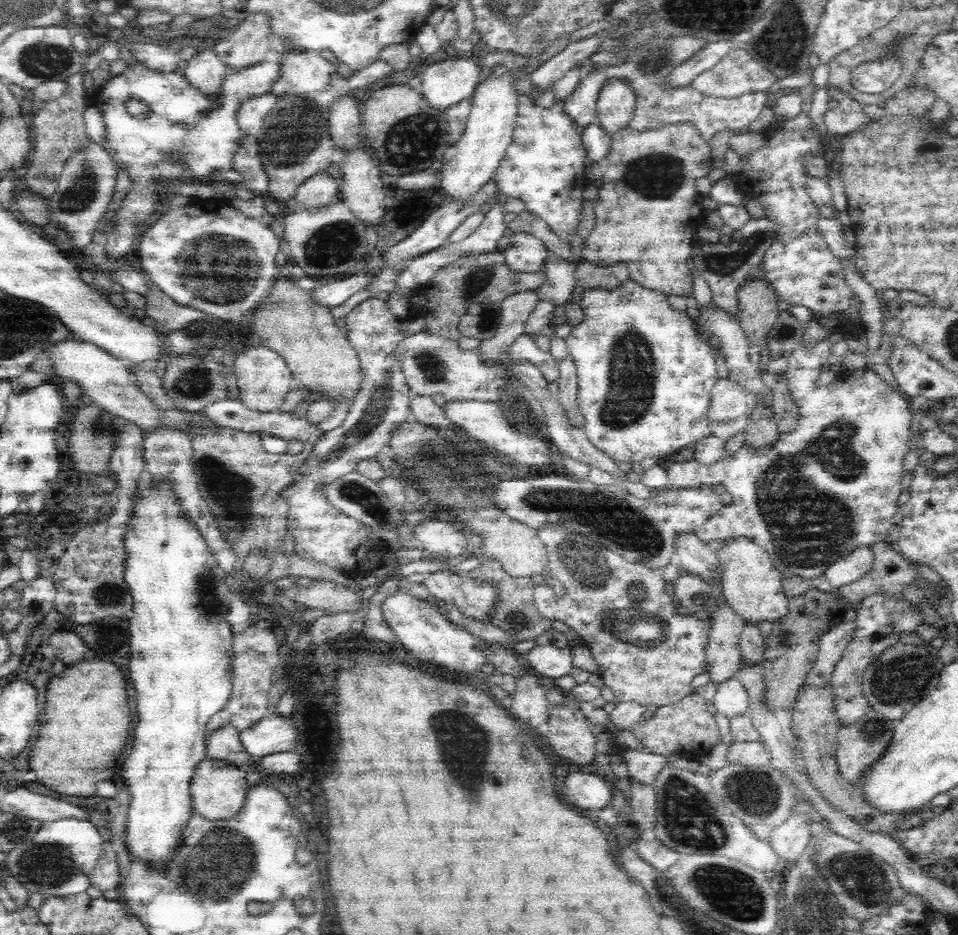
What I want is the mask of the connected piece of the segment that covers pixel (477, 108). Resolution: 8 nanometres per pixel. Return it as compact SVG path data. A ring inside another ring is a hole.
M500 49L487 53L479 61L481 65L490 66L493 73L473 92L474 98L471 100L471 110L464 134L453 147L447 149L447 160L439 172L439 181L442 185L440 194L449 202L457 204L470 202L495 176L505 151L510 146L516 126L518 90L514 89L512 82L518 76L512 76L510 72L514 68L522 68L526 61L526 57Z

